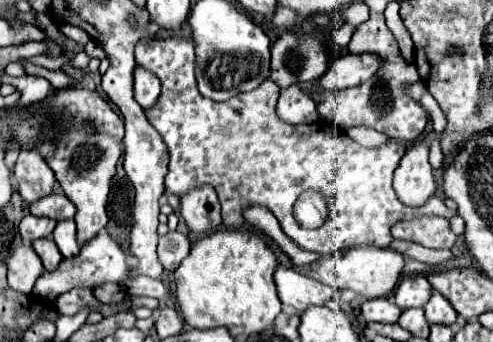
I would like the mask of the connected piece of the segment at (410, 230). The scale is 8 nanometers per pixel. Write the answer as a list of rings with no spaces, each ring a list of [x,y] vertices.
[[[421,217],[413,221],[399,221],[391,227],[393,239],[421,243],[431,249],[451,249],[455,235],[449,231],[449,221],[443,217]]]

